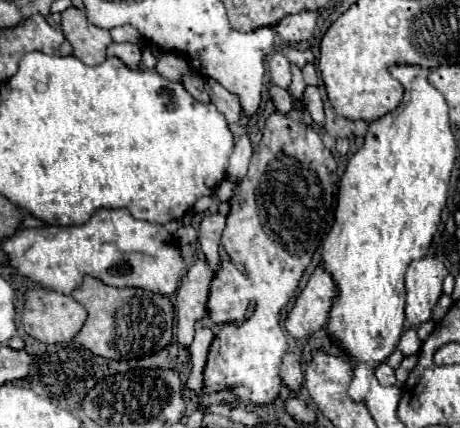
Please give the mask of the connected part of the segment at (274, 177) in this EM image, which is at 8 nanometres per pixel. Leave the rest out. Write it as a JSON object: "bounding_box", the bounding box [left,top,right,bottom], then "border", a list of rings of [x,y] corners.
{"bounding_box":[203,112,337,406],"border":[[[273,112],[273,114],[271,114],[271,116],[269,116],[269,118],[267,118],[267,122],[265,122],[265,128],[263,128],[263,138],[261,138],[261,142],[259,142],[259,144],[257,144],[257,148],[255,148],[255,150],[253,150],[253,156],[251,156],[251,164],[249,164],[249,172],[247,172],[247,176],[245,176],[245,178],[243,178],[243,180],[241,180],[241,182],[239,182],[239,184],[237,184],[237,186],[235,186],[235,192],[233,192],[233,196],[231,196],[231,200],[229,200],[229,206],[231,206],[231,210],[229,210],[229,216],[227,216],[227,226],[225,226],[225,230],[223,230],[223,238],[221,238],[221,244],[223,244],[223,248],[225,248],[225,252],[227,252],[227,254],[229,254],[229,258],[231,258],[231,260],[233,260],[233,262],[237,262],[237,264],[241,264],[241,266],[243,266],[243,268],[242,268],[242,269],[239,269],[239,268],[237,268],[237,270],[239,270],[239,272],[243,272],[243,274],[245,274],[245,278],[247,278],[247,294],[249,294],[249,305],[250,305],[250,303],[251,303],[251,302],[253,302],[253,301],[254,301],[254,302],[255,302],[255,312],[253,312],[253,316],[251,316],[251,318],[248,318],[248,319],[246,319],[246,312],[245,312],[245,320],[243,320],[243,322],[241,322],[241,324],[235,324],[235,322],[227,322],[227,324],[220,324],[220,325],[225,325],[225,326],[221,326],[221,330],[219,330],[219,338],[217,338],[217,334],[215,334],[215,338],[213,338],[213,344],[211,344],[211,348],[209,348],[209,358],[207,358],[207,364],[205,364],[205,370],[203,370],[203,384],[205,384],[205,390],[207,390],[207,392],[219,392],[219,390],[231,390],[231,392],[233,392],[233,394],[237,394],[237,396],[239,396],[239,398],[241,398],[241,400],[243,400],[243,402],[245,402],[245,404],[251,404],[251,406],[273,406],[273,404],[275,404],[275,400],[277,400],[277,396],[279,396],[279,390],[281,390],[281,378],[279,378],[279,366],[281,366],[281,358],[283,358],[283,356],[285,356],[285,352],[287,352],[287,348],[289,348],[289,344],[287,344],[287,338],[285,338],[285,330],[283,330],[283,328],[281,328],[281,310],[283,310],[283,308],[285,308],[285,304],[287,304],[287,302],[289,302],[289,300],[291,300],[291,296],[293,296],[293,294],[295,294],[295,290],[297,290],[297,286],[299,286],[299,278],[301,278],[301,276],[303,276],[303,272],[305,272],[305,268],[307,268],[307,266],[309,266],[309,262],[311,262],[311,258],[313,258],[313,254],[315,254],[315,250],[317,250],[317,248],[319,248],[319,244],[321,244],[321,240],[323,240],[323,236],[325,236],[325,232],[327,232],[327,222],[329,222],[329,216],[331,216],[331,208],[333,208],[333,194],[335,194],[335,182],[337,182],[337,164],[335,164],[335,158],[333,158],[333,154],[331,154],[331,152],[329,152],[329,150],[327,150],[327,148],[325,148],[325,146],[323,146],[323,142],[321,142],[321,138],[319,138],[319,136],[317,136],[317,132],[315,132],[315,130],[313,130],[313,128],[311,128],[311,126],[309,126],[309,124],[303,124],[303,122],[299,122],[299,120],[295,120],[295,118],[289,118],[289,116],[285,116],[285,114],[281,114],[281,112]]]}

